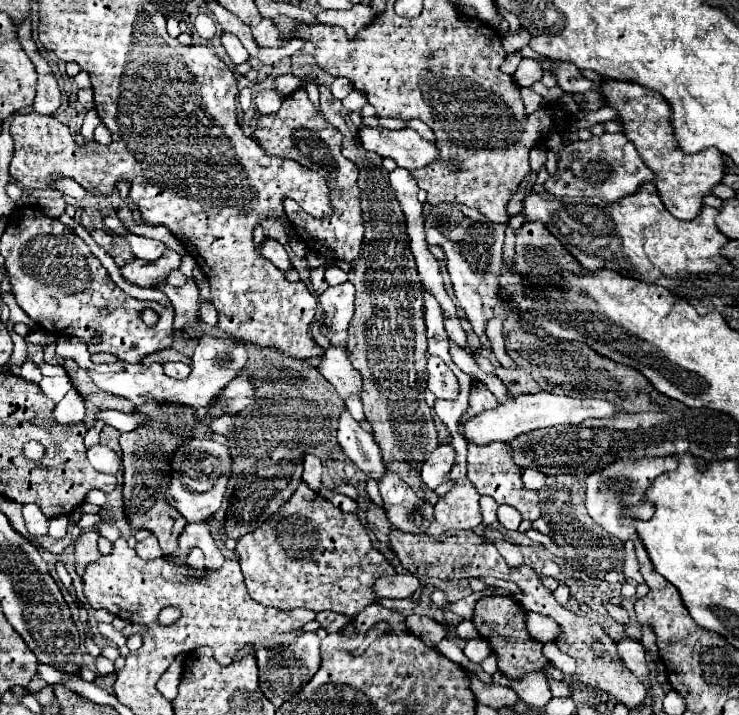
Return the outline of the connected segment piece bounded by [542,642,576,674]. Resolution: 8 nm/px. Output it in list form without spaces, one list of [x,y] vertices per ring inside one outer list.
[[[554,642],[545,643],[542,649],[544,656],[564,674],[574,674],[576,669],[575,660],[561,652],[556,646]]]

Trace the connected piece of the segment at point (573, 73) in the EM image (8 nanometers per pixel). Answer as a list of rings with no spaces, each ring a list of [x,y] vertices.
[[[539,56],[537,62],[541,64],[543,72],[549,72],[557,78],[557,84],[565,90],[565,92],[587,92],[591,90],[591,80],[583,78],[579,74],[579,68],[573,66],[571,62],[561,62],[549,56]]]

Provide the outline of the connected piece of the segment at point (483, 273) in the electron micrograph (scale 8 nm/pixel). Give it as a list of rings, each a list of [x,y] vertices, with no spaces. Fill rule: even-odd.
[[[439,204],[431,206],[427,218],[425,218],[425,234],[427,244],[435,244],[445,252],[445,264],[447,272],[451,276],[451,284],[455,290],[455,296],[459,300],[459,306],[465,310],[475,334],[479,336],[483,348],[489,348],[489,338],[485,336],[485,322],[491,320],[493,308],[499,288],[499,270],[501,270],[501,250],[505,240],[505,228],[507,224],[493,224],[485,220],[477,210],[471,210],[463,204]]]

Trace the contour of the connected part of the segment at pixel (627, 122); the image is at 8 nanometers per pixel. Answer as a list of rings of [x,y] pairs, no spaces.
[[[605,78],[599,94],[603,96],[605,104],[617,110],[617,120],[623,126],[623,134],[629,142],[635,144],[639,156],[647,164],[647,168],[655,174],[653,184],[661,196],[665,208],[681,220],[691,220],[699,214],[705,194],[711,194],[711,188],[721,182],[723,178],[723,158],[717,148],[701,150],[697,154],[685,154],[679,150],[675,142],[675,134],[669,122],[671,108],[661,98],[659,92],[643,88],[635,82],[621,82]]]

